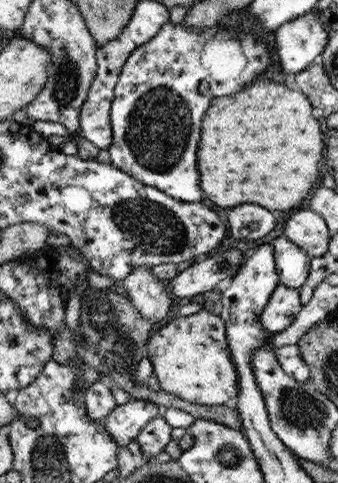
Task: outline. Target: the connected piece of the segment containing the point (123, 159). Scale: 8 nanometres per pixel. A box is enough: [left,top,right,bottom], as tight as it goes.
[108,20,275,202]

